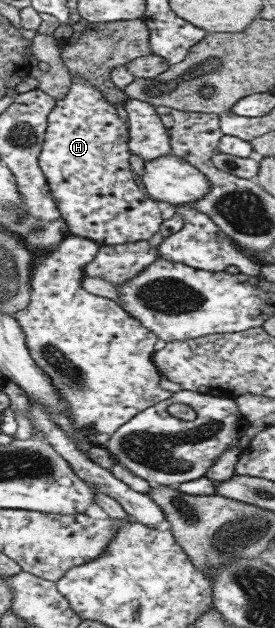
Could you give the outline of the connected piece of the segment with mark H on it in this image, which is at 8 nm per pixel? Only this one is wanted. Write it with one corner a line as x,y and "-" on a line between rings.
72,75
72,82
69,92
66,97
56,99
54,110
50,112
47,120
47,128
45,133
45,140
43,141
43,148
39,155
39,166
46,176
48,185
50,186
52,195
56,200
58,209
63,215
63,220
67,223
67,231
70,234
86,237
86,239
95,241
99,246
101,245
118,245
129,244
130,242
149,240
156,232
159,231
162,225
162,207
163,205
157,200
150,198
142,189
140,182
130,170
130,153
129,149
129,124
122,121
118,116
116,106
110,103
89,81
79,75

